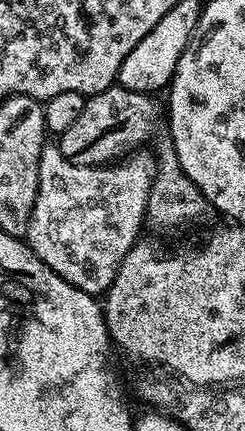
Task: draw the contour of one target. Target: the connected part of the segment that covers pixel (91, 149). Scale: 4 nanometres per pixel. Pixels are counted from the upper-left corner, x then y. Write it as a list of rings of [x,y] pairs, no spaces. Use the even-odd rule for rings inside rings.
[[[114,84],[102,92],[91,95],[85,101],[78,121],[59,135],[58,145],[62,156],[76,166],[103,166],[115,163],[125,156],[139,151],[143,142],[148,142],[162,126],[162,106],[151,94],[130,92]]]

